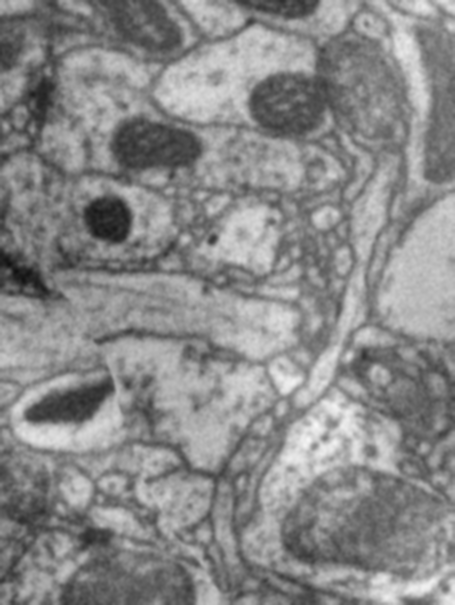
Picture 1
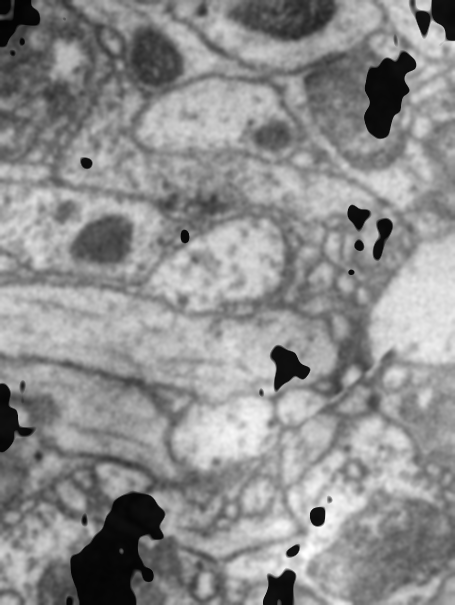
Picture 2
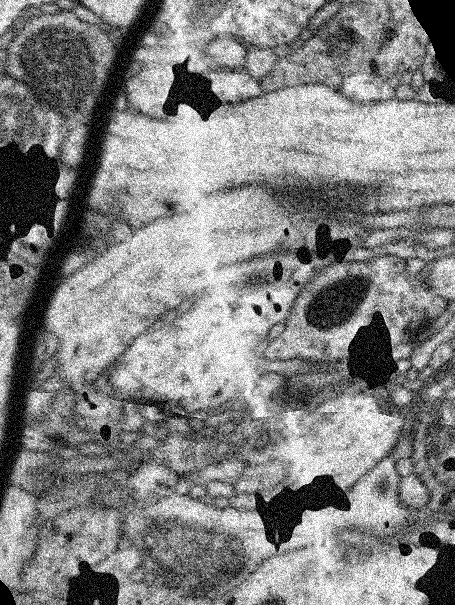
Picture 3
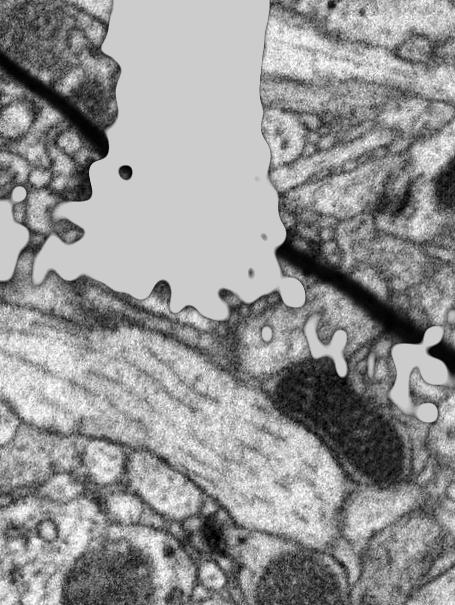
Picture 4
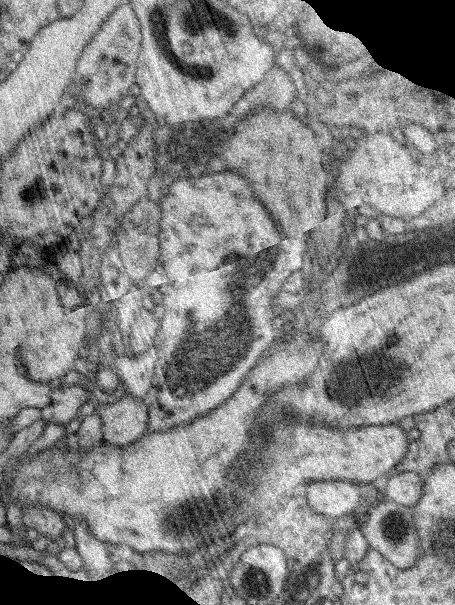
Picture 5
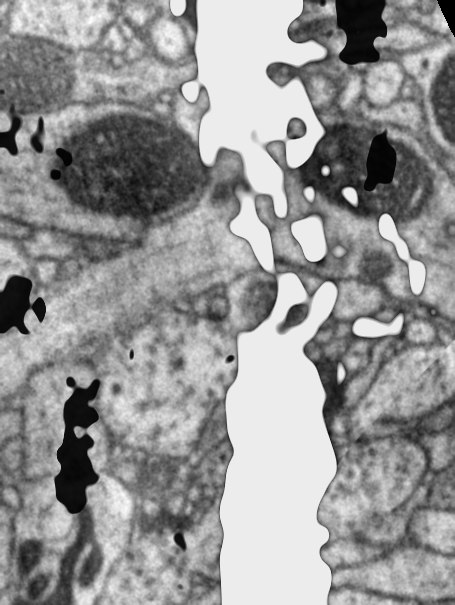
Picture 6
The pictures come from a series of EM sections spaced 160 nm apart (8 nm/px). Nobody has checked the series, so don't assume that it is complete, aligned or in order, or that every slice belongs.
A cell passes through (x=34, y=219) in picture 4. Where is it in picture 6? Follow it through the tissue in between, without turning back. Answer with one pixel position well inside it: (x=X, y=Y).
(x=350, y=300)

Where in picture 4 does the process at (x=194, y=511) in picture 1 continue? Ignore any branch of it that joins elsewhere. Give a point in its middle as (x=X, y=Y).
(x=173, y=496)

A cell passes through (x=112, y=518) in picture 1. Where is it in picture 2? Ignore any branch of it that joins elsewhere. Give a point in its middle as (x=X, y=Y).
(x=248, y=532)

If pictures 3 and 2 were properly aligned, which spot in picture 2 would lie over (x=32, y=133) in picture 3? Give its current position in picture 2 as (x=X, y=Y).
(x=353, y=553)

